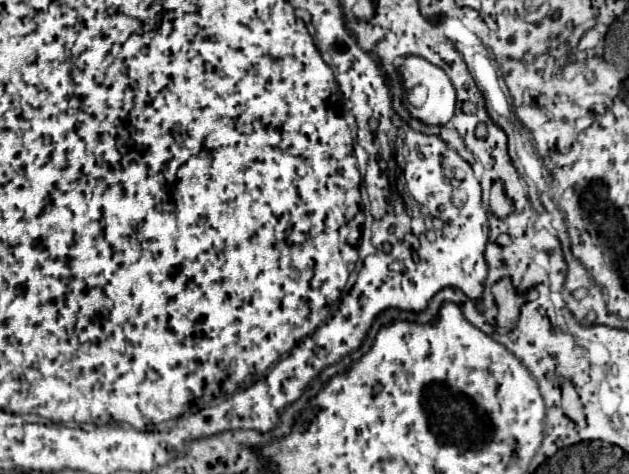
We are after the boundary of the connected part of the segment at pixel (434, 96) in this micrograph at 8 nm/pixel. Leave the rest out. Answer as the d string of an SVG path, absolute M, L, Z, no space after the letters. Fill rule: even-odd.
M406 55L398 67L402 77L402 89L414 85L428 87L428 99L422 107L410 107L410 115L426 125L446 125L456 111L456 91L448 75L416 55Z

